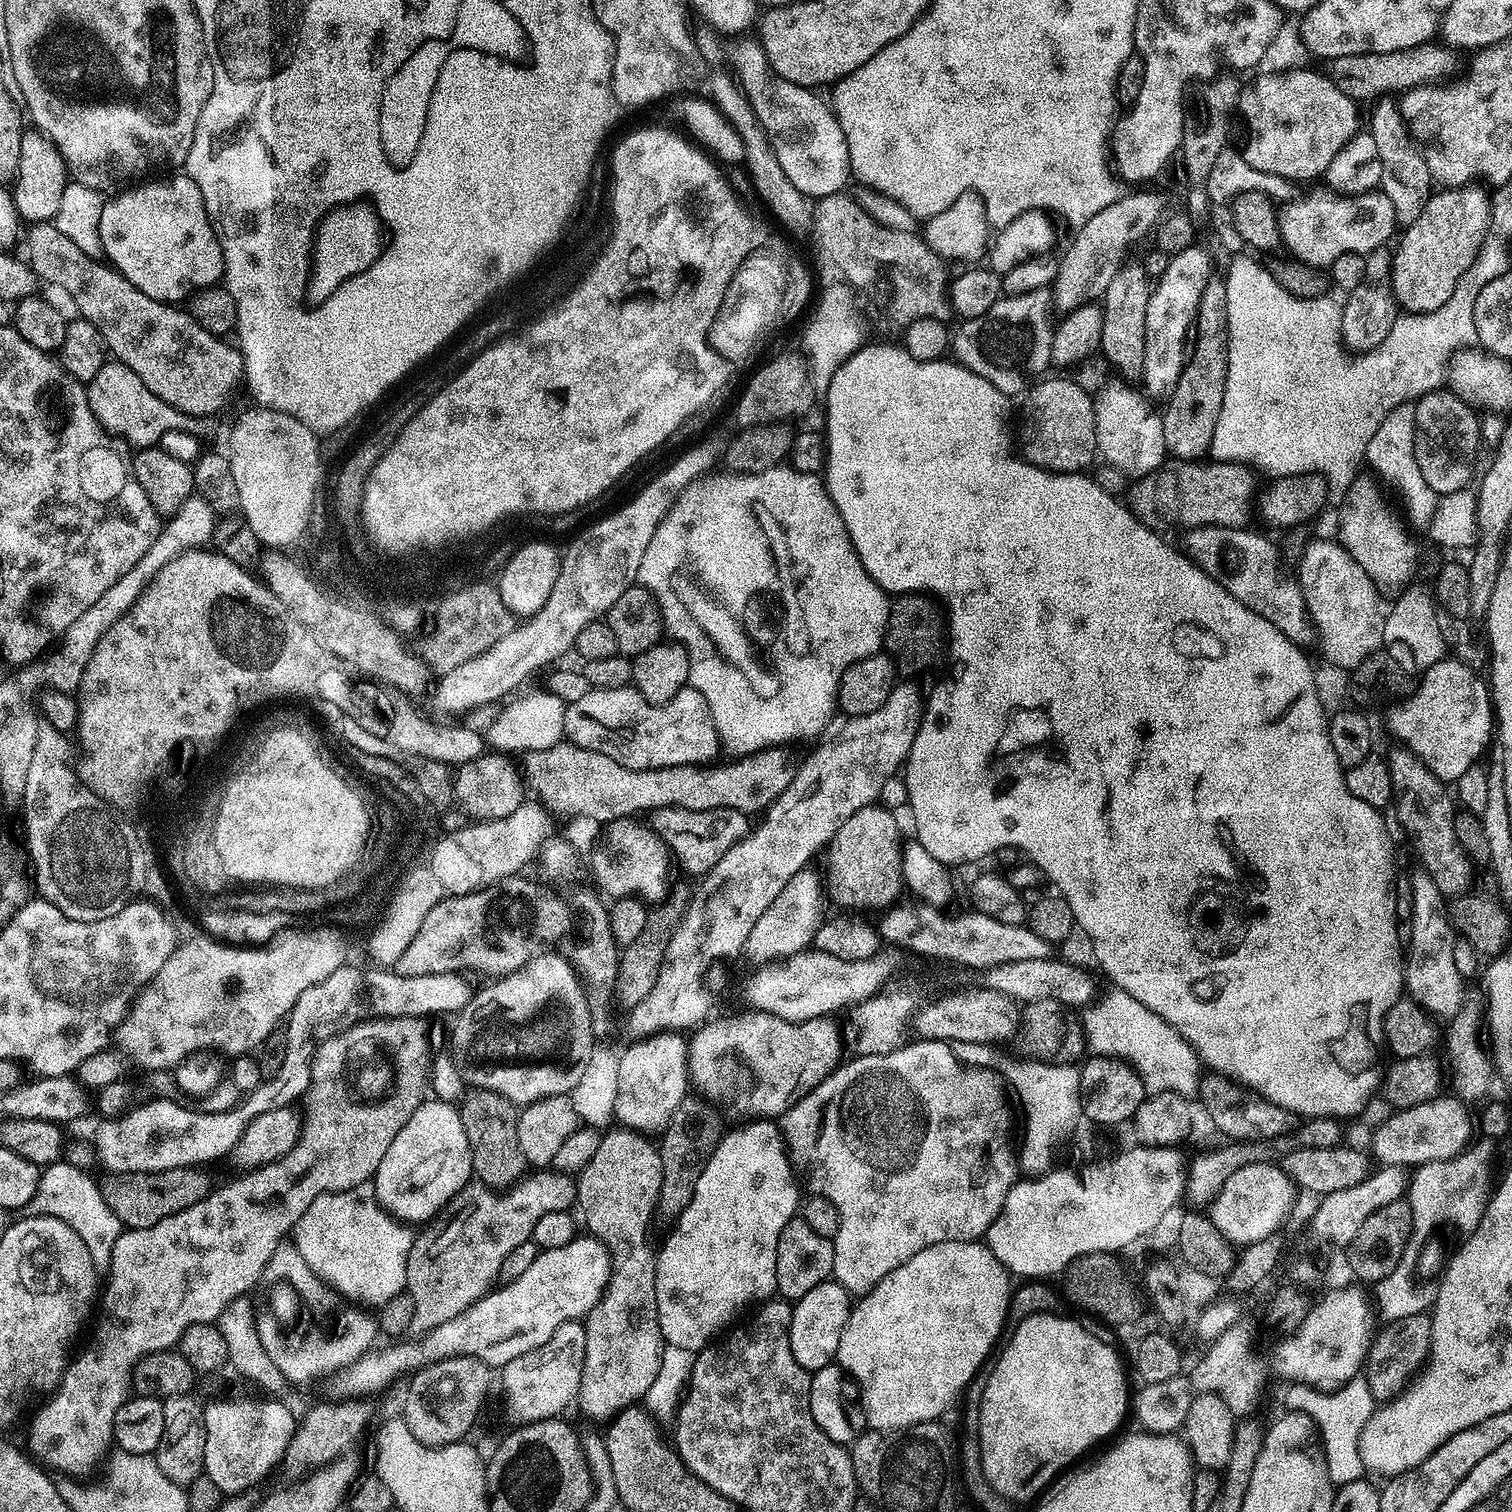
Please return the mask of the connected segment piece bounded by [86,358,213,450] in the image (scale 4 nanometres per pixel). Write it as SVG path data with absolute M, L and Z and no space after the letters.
M115 358L105 362L102 370L98 370L98 374L94 374L94 378L87 381L86 387L88 401L100 424L136 450L159 445L162 436L171 431L192 432L196 437L204 438L212 428L211 419L187 416L174 410L174 406L162 402L162 398L158 398L154 390L147 388L146 382L142 382L142 378L138 378L138 374L130 370L130 366Z

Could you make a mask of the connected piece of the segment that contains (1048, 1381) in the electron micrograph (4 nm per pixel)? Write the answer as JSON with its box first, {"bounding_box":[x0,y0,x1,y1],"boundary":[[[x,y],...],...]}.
{"bounding_box":[980,1312,1130,1502],"boundary":[[[1039,1312],[1014,1330],[1010,1346],[1002,1350],[980,1403],[982,1470],[999,1496],[1013,1502],[1035,1501],[1040,1491],[1083,1452],[1104,1440],[1130,1412],[1128,1380],[1120,1356],[1104,1340],[1087,1332],[1076,1320],[1056,1312]]]}

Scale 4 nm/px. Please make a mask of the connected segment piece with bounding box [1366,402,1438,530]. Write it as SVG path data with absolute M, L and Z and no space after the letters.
M1415 403L1399 404L1382 418L1382 426L1374 433L1374 438L1368 441L1368 455L1366 457L1367 467L1372 467L1381 481L1385 480L1394 491L1400 495L1404 503L1404 512L1408 515L1407 523L1420 530L1426 530L1434 518L1437 503L1437 495L1430 490L1426 478L1422 478L1422 470L1418 470L1418 458L1414 458L1414 434L1416 433L1416 406Z

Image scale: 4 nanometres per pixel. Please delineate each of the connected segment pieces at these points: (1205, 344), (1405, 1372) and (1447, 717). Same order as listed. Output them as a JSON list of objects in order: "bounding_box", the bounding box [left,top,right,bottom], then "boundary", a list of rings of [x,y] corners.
[{"bounding_box":[1162,274,1228,460],"boundary":[[[1213,274],[1209,276],[1203,290],[1200,292],[1200,301],[1198,302],[1198,310],[1196,311],[1196,319],[1194,321],[1194,335],[1190,340],[1190,351],[1188,359],[1184,362],[1184,369],[1176,383],[1176,389],[1167,397],[1164,412],[1162,411],[1162,438],[1166,442],[1168,452],[1178,460],[1200,460],[1211,449],[1212,439],[1214,438],[1214,426],[1218,422],[1218,410],[1222,410],[1222,394],[1224,393],[1224,383],[1227,378],[1228,370],[1228,315],[1226,314],[1226,286],[1224,285],[1223,275]]]},{"bounding_box":[1366,1312,1432,1402],"boundary":[[[1424,1312],[1387,1323],[1375,1335],[1366,1359],[1366,1379],[1376,1402],[1395,1400],[1425,1367],[1432,1350],[1432,1318]]]},{"bounding_box":[1388,658,1494,782],"boundary":[[[1445,658],[1434,666],[1423,669],[1424,677],[1418,680],[1411,696],[1393,707],[1388,716],[1388,728],[1397,736],[1399,743],[1409,748],[1439,780],[1455,782],[1469,768],[1481,763],[1480,755],[1494,740],[1494,709],[1489,685],[1471,668],[1460,660]]]}]

